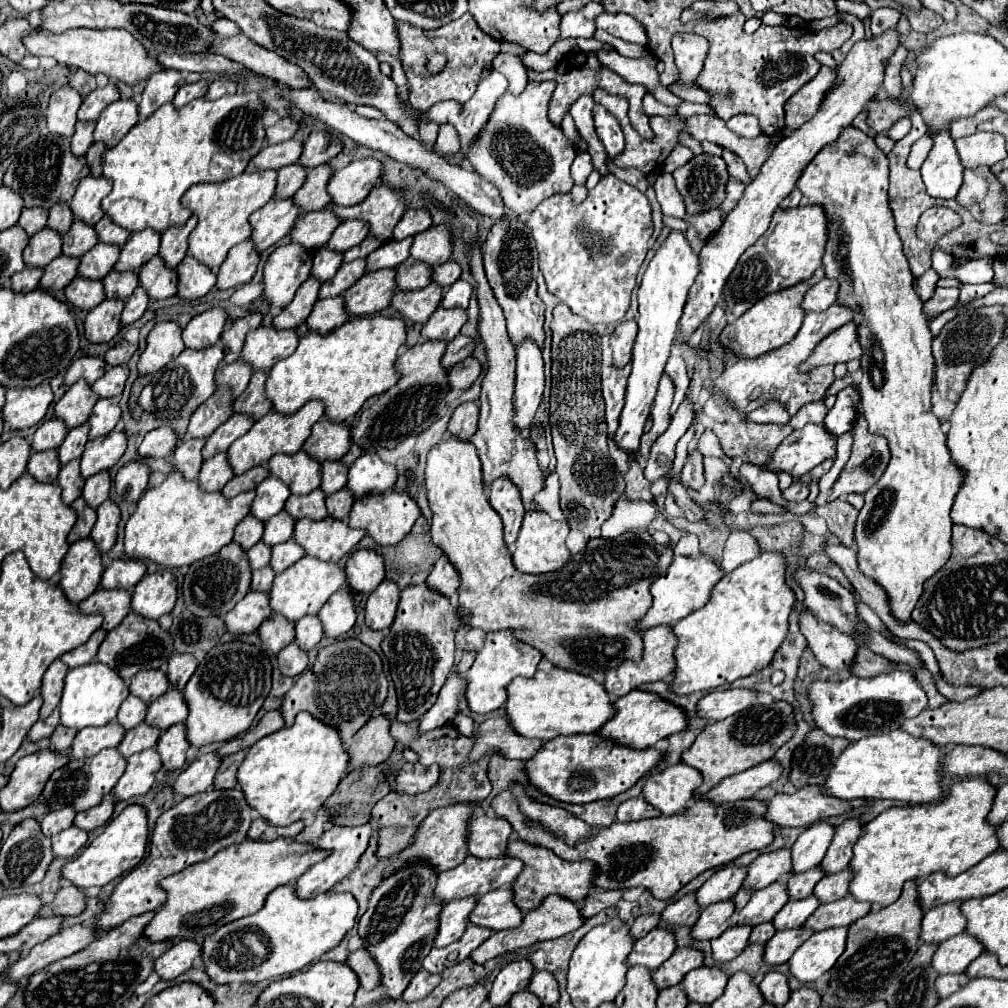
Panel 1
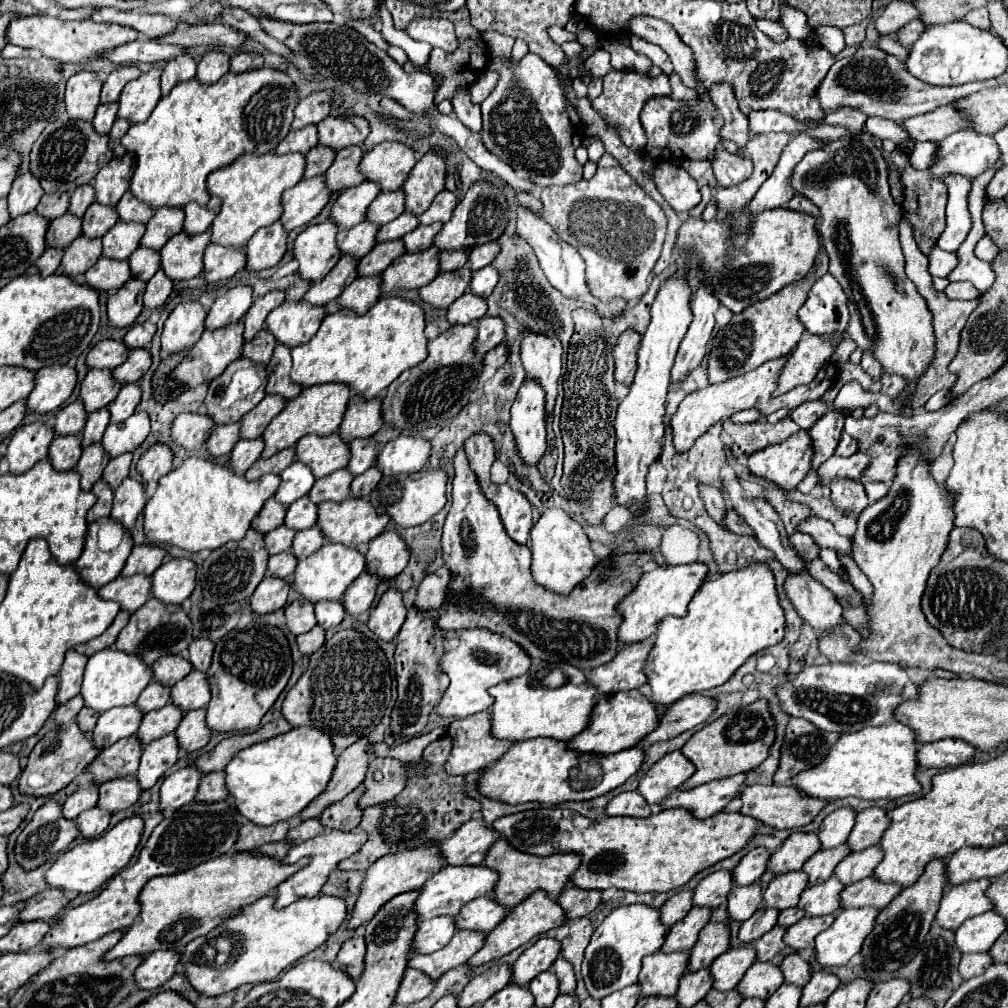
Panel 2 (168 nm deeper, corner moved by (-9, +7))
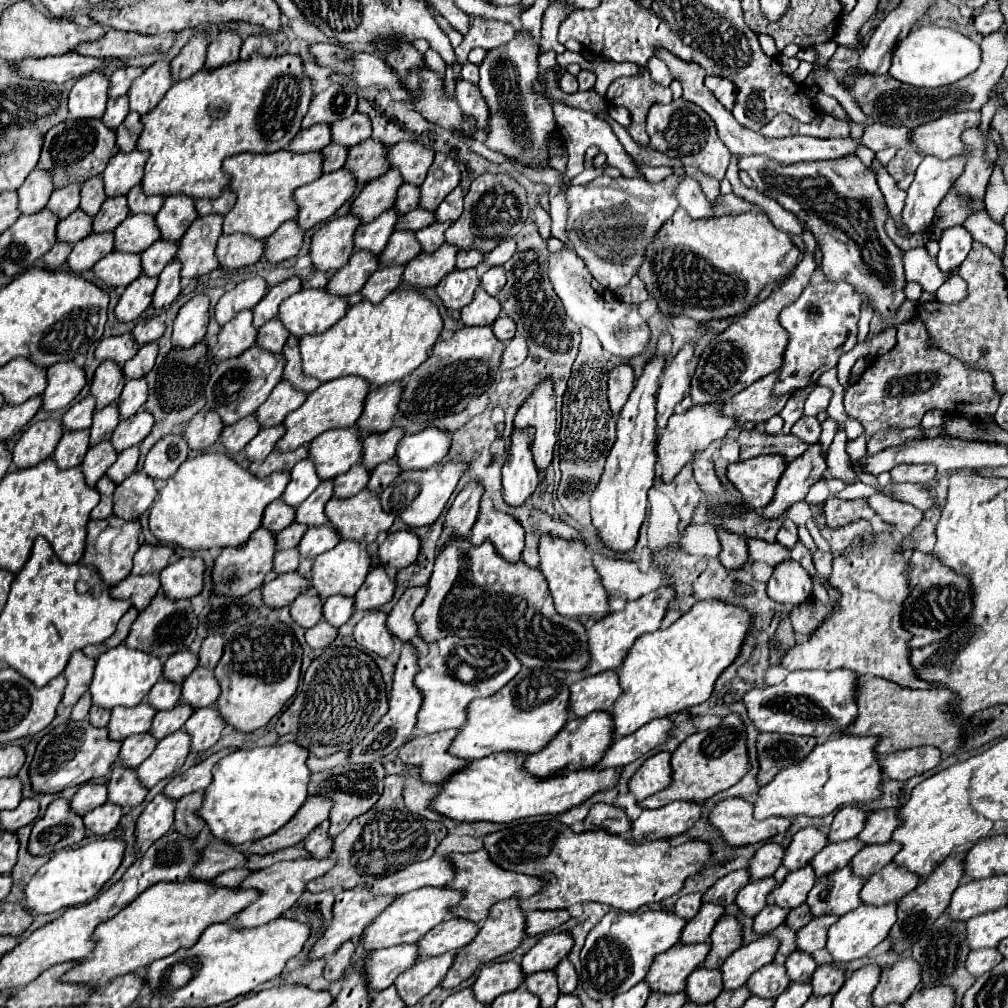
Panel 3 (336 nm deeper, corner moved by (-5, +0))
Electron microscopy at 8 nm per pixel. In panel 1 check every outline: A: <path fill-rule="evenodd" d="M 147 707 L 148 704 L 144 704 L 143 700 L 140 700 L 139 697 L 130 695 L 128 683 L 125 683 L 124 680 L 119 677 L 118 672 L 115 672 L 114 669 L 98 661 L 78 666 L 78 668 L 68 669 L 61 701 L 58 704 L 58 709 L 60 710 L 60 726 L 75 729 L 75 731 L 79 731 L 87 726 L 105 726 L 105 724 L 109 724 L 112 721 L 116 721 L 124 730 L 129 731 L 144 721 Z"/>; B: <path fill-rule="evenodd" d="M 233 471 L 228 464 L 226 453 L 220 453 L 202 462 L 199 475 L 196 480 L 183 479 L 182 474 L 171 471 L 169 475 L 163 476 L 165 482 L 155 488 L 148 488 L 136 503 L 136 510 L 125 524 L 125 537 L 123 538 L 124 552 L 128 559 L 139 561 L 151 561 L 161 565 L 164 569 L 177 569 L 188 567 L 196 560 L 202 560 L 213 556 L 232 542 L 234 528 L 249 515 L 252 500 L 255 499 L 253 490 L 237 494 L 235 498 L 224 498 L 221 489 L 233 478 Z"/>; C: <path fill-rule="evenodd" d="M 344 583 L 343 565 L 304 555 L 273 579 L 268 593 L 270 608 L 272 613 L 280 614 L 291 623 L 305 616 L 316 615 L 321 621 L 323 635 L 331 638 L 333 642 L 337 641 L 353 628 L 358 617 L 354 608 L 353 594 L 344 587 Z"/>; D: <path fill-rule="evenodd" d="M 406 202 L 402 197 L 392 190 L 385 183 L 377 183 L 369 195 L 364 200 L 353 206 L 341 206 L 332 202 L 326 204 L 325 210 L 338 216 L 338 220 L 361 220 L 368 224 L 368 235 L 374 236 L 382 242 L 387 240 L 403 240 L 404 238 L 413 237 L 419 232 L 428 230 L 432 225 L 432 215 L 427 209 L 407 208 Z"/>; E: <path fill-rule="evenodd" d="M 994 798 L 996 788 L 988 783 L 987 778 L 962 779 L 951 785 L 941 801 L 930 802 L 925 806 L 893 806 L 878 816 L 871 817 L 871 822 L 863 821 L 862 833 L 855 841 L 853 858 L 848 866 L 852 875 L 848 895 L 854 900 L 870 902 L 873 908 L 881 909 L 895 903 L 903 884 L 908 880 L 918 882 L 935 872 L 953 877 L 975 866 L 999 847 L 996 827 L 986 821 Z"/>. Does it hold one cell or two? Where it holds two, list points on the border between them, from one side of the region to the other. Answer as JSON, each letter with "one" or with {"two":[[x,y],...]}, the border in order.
{"A":{"two":[[130,695],[118,707],[114,720]]},"B":{"two":[[196,480],[198,486],[205,491],[219,491]]},"C":{"two":[[343,587],[341,586],[335,591],[315,614]]},"D":{"two":[[407,208],[394,225],[392,230],[393,238]]},"E":"one"}

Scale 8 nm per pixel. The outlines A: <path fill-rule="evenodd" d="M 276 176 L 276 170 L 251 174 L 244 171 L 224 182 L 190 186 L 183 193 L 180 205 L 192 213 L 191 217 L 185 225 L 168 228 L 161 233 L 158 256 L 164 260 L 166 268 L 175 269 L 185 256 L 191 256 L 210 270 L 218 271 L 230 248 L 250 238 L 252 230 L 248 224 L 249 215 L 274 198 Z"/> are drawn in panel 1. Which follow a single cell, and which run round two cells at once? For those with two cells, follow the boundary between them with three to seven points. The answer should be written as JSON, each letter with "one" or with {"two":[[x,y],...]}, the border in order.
{"A":{"two":[[192,215],[197,221],[187,237],[186,255]]}}

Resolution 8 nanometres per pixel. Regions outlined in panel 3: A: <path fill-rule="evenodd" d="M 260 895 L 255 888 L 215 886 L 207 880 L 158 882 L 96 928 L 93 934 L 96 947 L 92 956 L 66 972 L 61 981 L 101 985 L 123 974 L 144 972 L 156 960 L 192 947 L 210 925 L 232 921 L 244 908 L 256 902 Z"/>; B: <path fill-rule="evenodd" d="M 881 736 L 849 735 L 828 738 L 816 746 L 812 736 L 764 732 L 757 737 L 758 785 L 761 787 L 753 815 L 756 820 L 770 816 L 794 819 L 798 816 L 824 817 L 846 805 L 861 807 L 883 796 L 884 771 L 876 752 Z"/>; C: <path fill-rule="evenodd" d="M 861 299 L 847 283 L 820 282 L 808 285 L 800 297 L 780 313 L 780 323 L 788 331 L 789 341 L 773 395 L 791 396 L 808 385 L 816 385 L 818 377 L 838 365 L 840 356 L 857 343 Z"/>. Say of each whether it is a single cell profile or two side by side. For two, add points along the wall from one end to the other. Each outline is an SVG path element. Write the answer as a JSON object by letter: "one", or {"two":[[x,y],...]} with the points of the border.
{"A":"one","B":{"two":[[815,745],[809,754],[798,762],[781,768],[771,780],[761,787]]},"C":"one"}

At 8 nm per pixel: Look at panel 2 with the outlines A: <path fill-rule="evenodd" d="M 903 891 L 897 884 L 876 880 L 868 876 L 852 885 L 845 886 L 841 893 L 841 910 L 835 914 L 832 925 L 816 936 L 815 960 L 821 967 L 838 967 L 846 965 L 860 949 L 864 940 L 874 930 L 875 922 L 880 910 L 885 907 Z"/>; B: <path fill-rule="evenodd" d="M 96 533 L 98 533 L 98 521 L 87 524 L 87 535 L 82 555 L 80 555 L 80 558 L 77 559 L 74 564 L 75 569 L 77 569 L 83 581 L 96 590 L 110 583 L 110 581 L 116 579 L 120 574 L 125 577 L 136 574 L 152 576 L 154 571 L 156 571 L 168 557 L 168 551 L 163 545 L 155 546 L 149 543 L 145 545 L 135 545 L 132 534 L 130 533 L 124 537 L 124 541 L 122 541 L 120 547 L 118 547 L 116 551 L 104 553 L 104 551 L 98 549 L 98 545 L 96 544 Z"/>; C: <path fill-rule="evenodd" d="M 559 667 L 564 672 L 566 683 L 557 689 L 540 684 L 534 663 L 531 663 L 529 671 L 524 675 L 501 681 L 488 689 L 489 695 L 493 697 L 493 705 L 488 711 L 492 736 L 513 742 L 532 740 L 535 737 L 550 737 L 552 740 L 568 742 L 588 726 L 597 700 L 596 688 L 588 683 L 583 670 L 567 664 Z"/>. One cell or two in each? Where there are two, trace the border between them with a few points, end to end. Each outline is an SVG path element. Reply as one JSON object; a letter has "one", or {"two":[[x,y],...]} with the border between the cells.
{"A":{"two":[[841,909],[867,905],[881,909]]},"B":{"two":[[135,545],[125,560],[121,573]]},"C":"one"}

